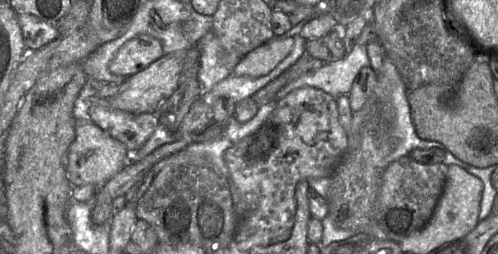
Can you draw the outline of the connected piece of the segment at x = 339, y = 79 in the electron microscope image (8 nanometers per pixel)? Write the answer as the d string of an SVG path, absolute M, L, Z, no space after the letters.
M356 41L352 51L336 62L325 62L320 68L305 73L288 83L276 94L281 100L291 91L302 87L320 89L333 98L349 95L353 82L363 67L371 66L366 45Z

